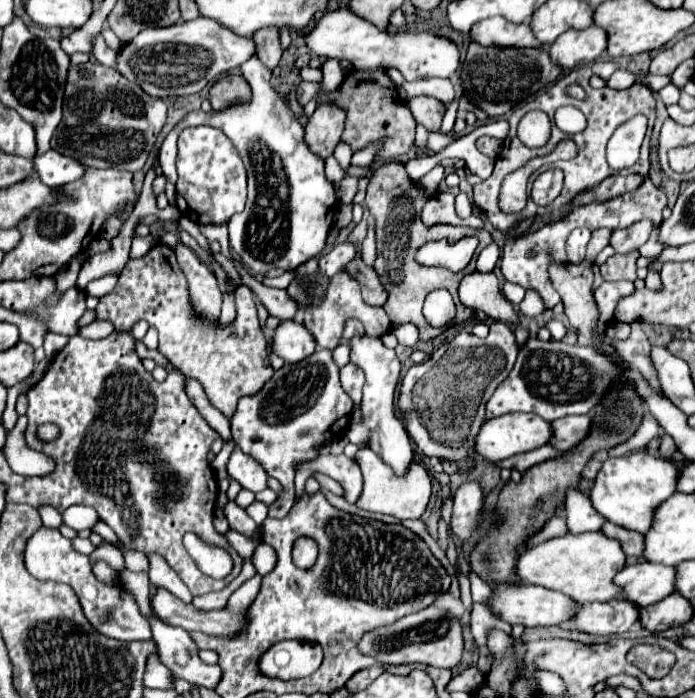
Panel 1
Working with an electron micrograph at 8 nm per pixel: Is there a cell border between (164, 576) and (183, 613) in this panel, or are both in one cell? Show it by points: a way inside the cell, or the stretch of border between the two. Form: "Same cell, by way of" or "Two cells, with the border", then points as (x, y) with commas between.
Two cells, with the border (154, 587), (163, 587), (164, 589), (173, 592), (173, 594), (176, 595), (176, 597), (179, 597), (183, 602), (191, 603)

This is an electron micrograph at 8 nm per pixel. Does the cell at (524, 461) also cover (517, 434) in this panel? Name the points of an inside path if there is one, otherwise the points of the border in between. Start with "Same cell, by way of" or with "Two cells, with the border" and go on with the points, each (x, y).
Two cells, with the border (496, 464), (498, 461), (503, 461), (504, 459), (519, 455), (520, 453), (527, 453), (531, 450), (539, 449), (544, 445), (550, 444)

